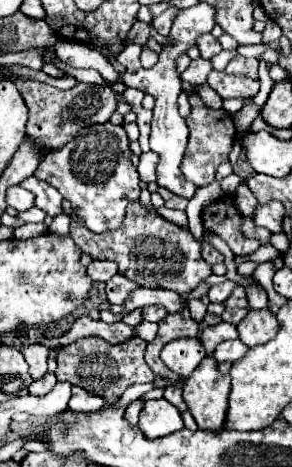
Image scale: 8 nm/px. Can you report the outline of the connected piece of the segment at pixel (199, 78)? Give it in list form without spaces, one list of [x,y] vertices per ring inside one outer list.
[[[198,58],[198,60],[192,60],[192,64],[180,74],[180,78],[190,86],[200,86],[200,84],[206,84],[206,76],[210,74],[210,70],[212,70],[210,60]]]

